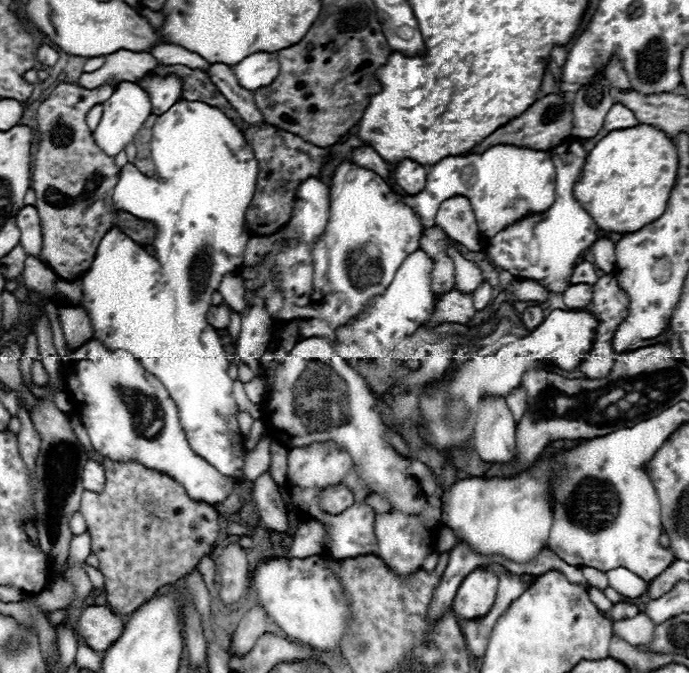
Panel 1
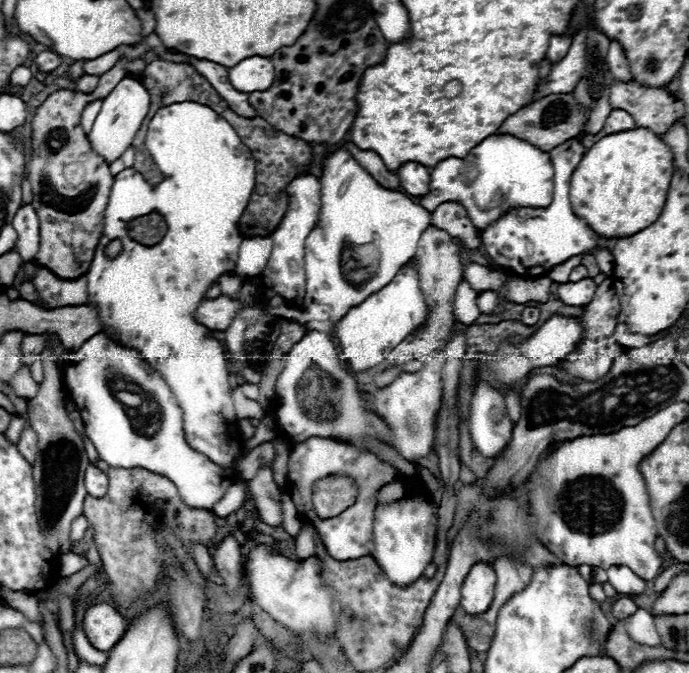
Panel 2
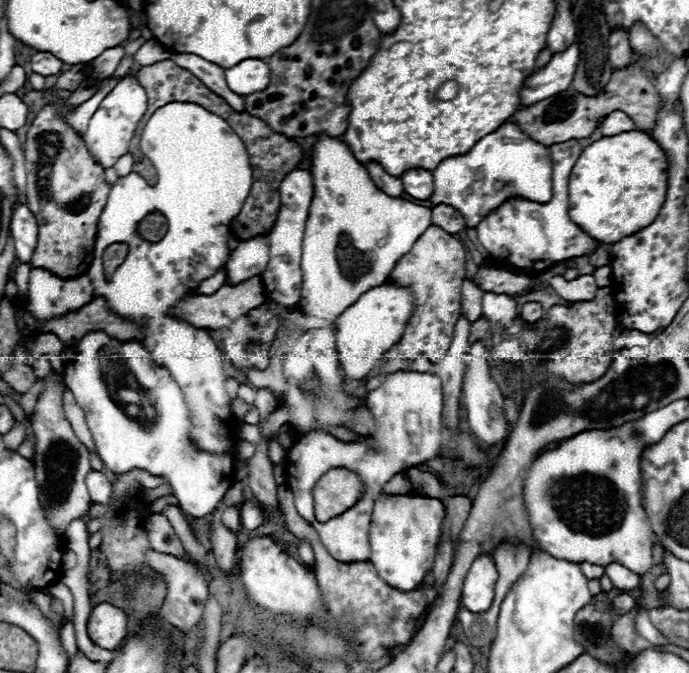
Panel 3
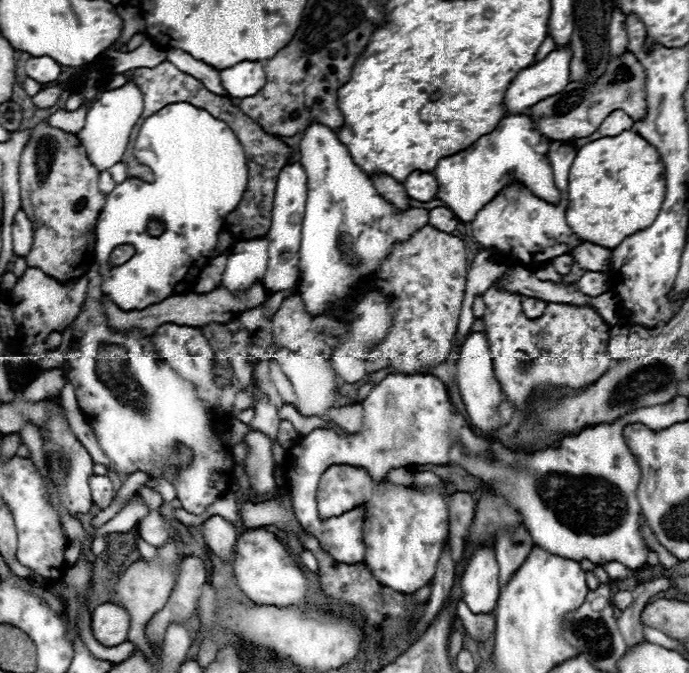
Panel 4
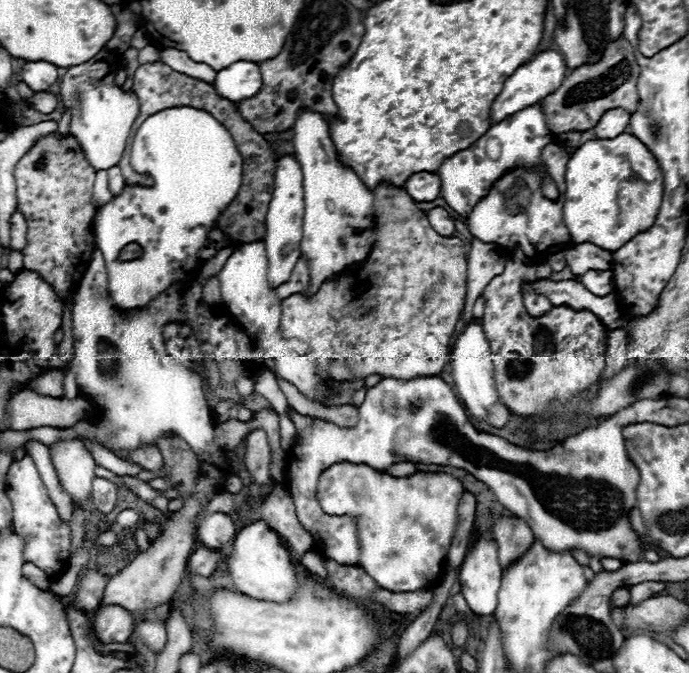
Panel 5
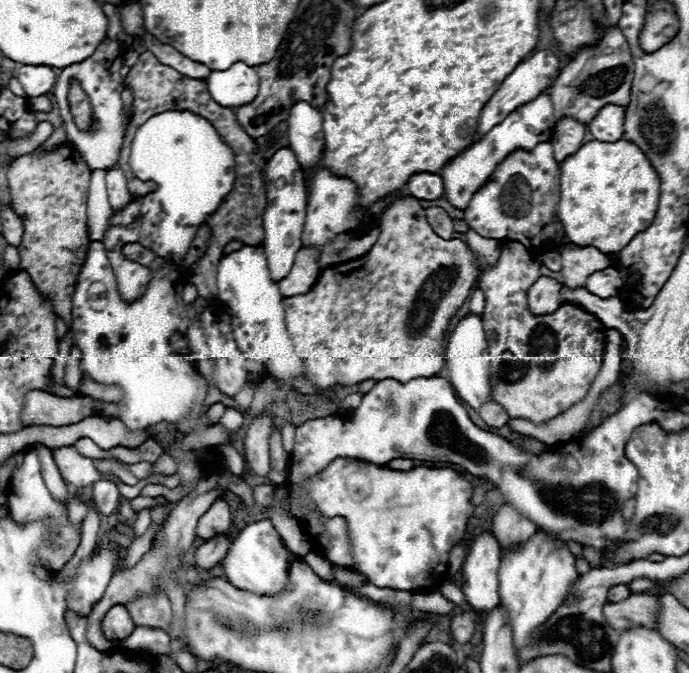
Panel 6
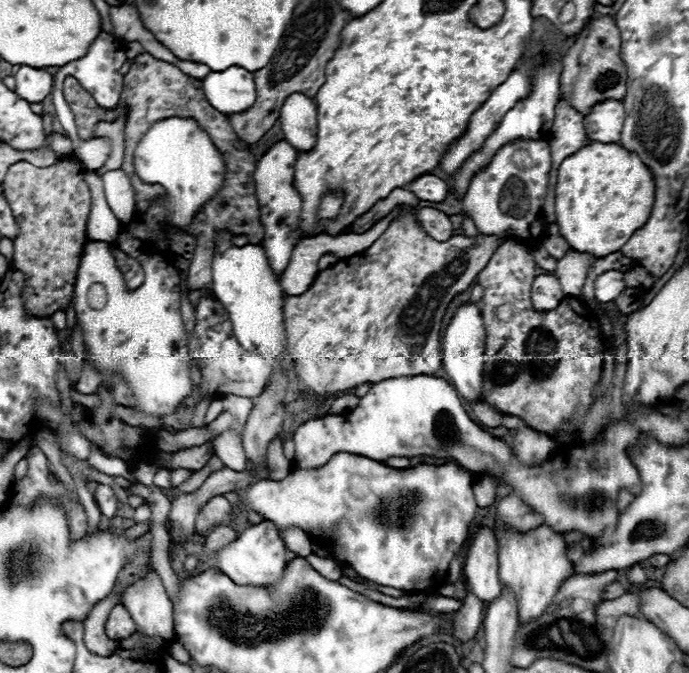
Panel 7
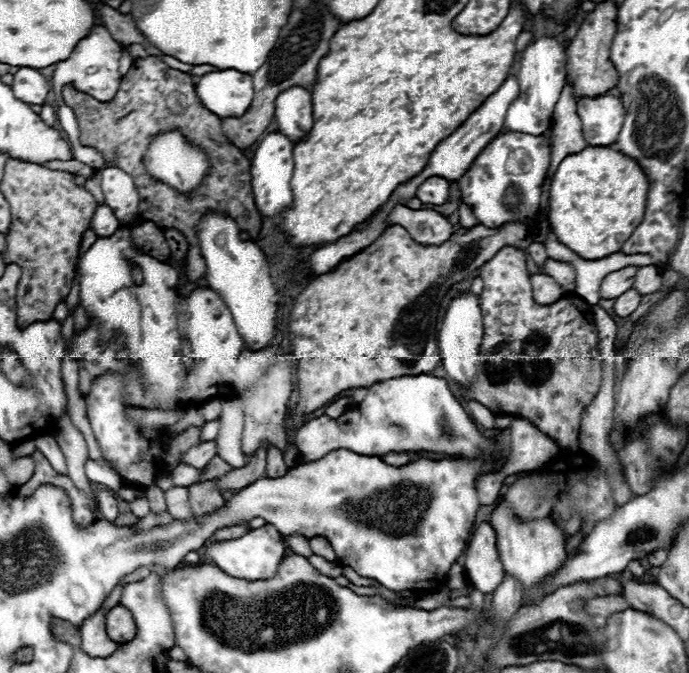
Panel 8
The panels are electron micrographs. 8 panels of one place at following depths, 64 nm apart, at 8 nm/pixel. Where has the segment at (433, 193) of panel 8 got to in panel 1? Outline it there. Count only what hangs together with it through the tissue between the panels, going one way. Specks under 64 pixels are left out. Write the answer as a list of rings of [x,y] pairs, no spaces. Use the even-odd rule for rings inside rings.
[[[402,160],[394,168],[394,180],[406,194],[418,194],[426,186],[426,168],[414,160]]]

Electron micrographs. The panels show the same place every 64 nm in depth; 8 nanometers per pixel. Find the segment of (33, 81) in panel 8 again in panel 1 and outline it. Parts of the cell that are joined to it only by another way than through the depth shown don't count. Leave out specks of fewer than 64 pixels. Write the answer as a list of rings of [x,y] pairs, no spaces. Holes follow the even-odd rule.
[[[44,44],[36,50],[36,60],[42,64],[42,66],[54,66],[58,62],[58,50],[50,44]]]

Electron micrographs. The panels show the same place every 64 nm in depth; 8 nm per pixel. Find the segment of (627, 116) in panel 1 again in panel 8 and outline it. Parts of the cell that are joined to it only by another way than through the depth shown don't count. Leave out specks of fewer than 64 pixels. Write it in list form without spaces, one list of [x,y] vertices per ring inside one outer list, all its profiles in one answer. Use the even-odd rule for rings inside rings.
[[[606,92],[594,98],[576,100],[576,114],[582,122],[584,140],[590,146],[608,146],[616,142],[626,110],[618,96]]]

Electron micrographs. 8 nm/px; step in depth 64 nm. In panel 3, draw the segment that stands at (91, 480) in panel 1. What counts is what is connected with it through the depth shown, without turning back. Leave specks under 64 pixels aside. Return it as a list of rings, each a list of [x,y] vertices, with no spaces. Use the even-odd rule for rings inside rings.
[[[90,470],[90,474],[86,476],[86,486],[90,490],[92,502],[98,502],[98,504],[108,504],[110,502],[112,484],[110,484],[110,480],[102,472]]]

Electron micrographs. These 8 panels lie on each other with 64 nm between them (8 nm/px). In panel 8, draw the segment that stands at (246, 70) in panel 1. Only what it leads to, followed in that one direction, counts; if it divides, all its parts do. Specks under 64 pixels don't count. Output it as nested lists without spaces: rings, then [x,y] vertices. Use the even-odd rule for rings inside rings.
[[[234,68],[208,72],[196,78],[196,96],[220,120],[240,118],[254,98],[252,76]]]

